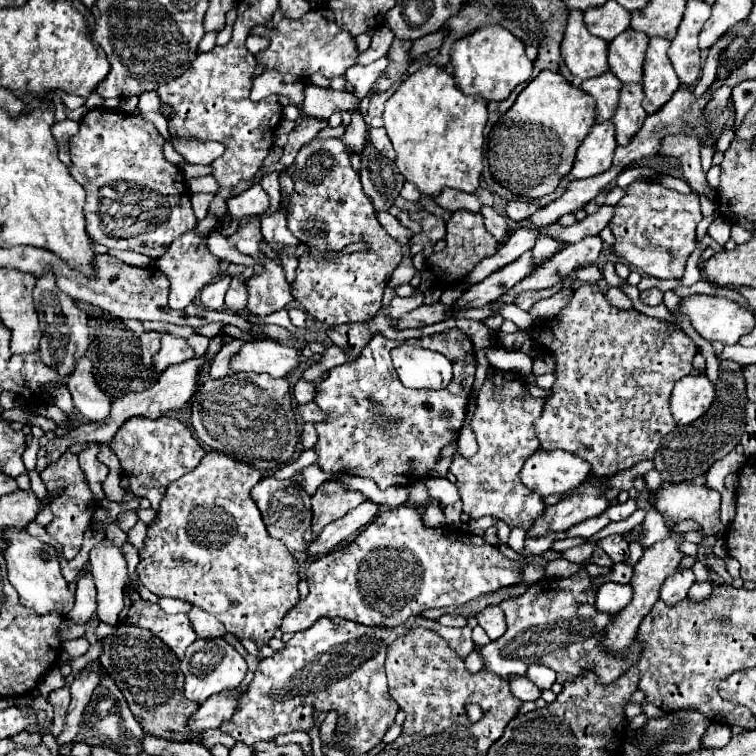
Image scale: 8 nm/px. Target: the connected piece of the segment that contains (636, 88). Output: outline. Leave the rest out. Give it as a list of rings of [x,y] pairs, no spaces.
[[[623,85],[619,107],[613,115],[617,145],[627,145],[633,139],[633,135],[641,129],[643,119],[647,117],[645,109],[641,107],[641,101],[643,101],[641,85]]]

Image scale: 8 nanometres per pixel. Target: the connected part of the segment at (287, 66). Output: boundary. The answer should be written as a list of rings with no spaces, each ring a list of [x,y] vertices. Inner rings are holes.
[[[329,9],[309,11],[297,21],[283,17],[281,21],[275,23],[275,29],[255,27],[251,33],[265,35],[271,39],[271,45],[267,47],[267,51],[255,57],[257,63],[265,65],[265,69],[275,69],[279,73],[293,73],[301,79],[307,79],[313,73],[321,73],[327,79],[339,77],[343,75],[343,71],[347,71],[347,67],[355,65],[355,59],[357,59],[355,37],[351,37],[347,31],[335,25],[333,11]]]

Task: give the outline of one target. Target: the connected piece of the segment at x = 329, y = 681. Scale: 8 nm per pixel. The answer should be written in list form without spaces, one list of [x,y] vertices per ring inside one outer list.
[[[319,619],[309,629],[295,633],[281,651],[275,655],[261,659],[259,667],[255,671],[255,679],[249,683],[245,693],[239,699],[239,707],[231,721],[225,725],[227,733],[241,743],[253,745],[257,741],[275,741],[277,735],[285,735],[291,731],[311,731],[317,725],[319,713],[335,711],[339,717],[345,717],[347,723],[353,727],[345,735],[345,743],[341,735],[333,733],[327,747],[345,749],[353,755],[363,755],[371,751],[377,743],[381,743],[381,737],[385,731],[393,725],[395,715],[399,711],[397,703],[391,699],[387,691],[387,679],[385,679],[385,655],[389,645],[407,631],[407,625],[397,625],[393,629],[385,627],[365,627],[353,621],[345,619]]]

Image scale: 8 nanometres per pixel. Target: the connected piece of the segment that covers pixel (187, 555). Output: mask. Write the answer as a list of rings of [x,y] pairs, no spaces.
[[[207,451],[205,457],[201,459],[201,463],[187,475],[183,475],[181,479],[173,481],[167,489],[167,495],[165,499],[161,501],[161,511],[155,519],[153,525],[149,525],[147,529],[147,539],[145,539],[145,545],[143,549],[139,551],[139,565],[137,565],[137,573],[139,573],[139,579],[141,583],[155,595],[159,597],[173,597],[173,599],[183,599],[195,607],[201,607],[203,611],[215,615],[227,629],[227,633],[233,633],[235,637],[239,639],[251,639],[251,641],[257,641],[257,639],[263,639],[265,643],[273,637],[275,629],[281,627],[281,621],[285,617],[285,613],[299,601],[299,593],[297,593],[297,583],[299,583],[299,575],[297,575],[297,563],[293,559],[293,555],[287,551],[287,547],[283,543],[279,543],[277,539],[271,539],[271,535],[267,535],[267,527],[263,525],[263,519],[259,515],[259,509],[255,507],[255,501],[251,499],[251,489],[257,481],[261,481],[261,471],[251,467],[251,465],[245,465],[241,461],[235,461],[227,455],[221,455],[217,451]]]

